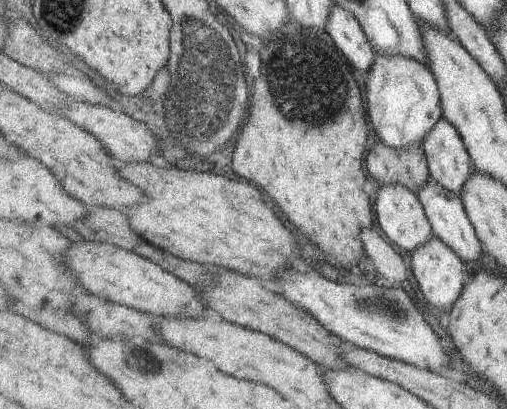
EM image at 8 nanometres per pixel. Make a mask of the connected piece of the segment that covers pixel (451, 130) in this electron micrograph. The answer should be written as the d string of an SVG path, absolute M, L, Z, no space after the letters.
M442 117L422 143L431 178L461 195L474 171L473 159L461 132L450 120Z

